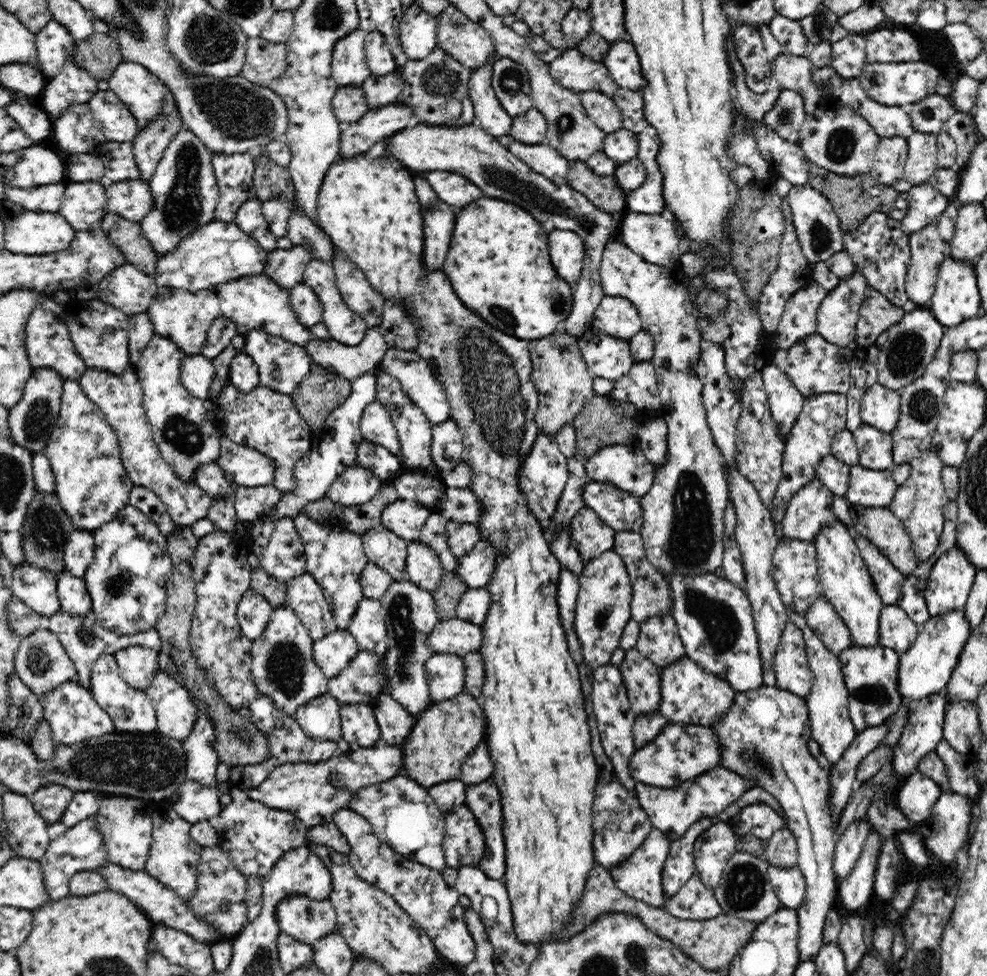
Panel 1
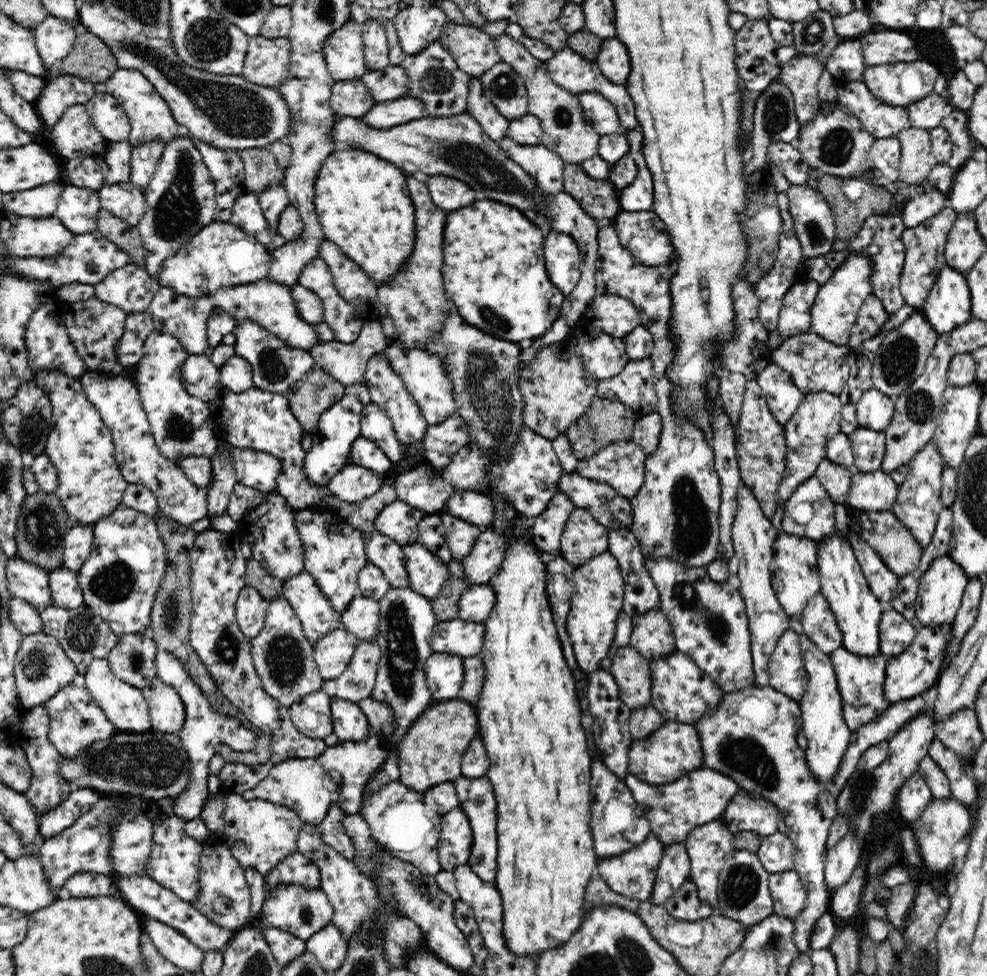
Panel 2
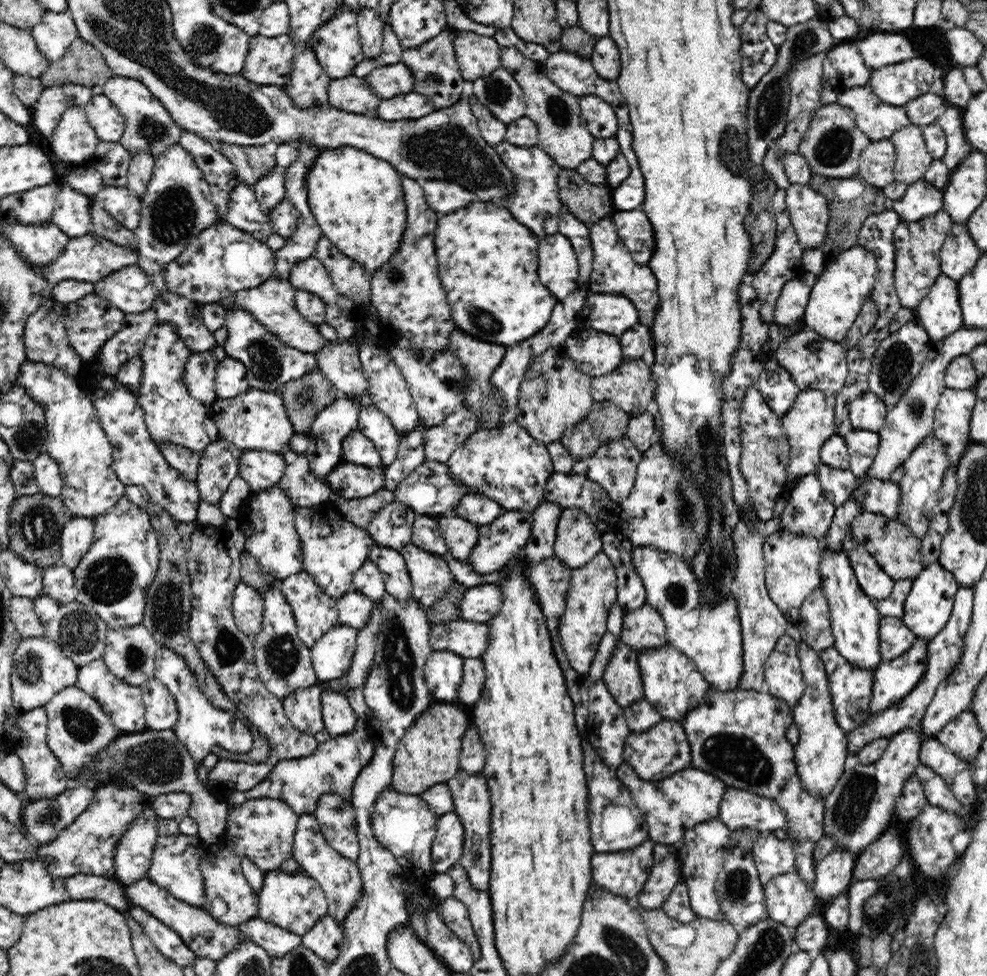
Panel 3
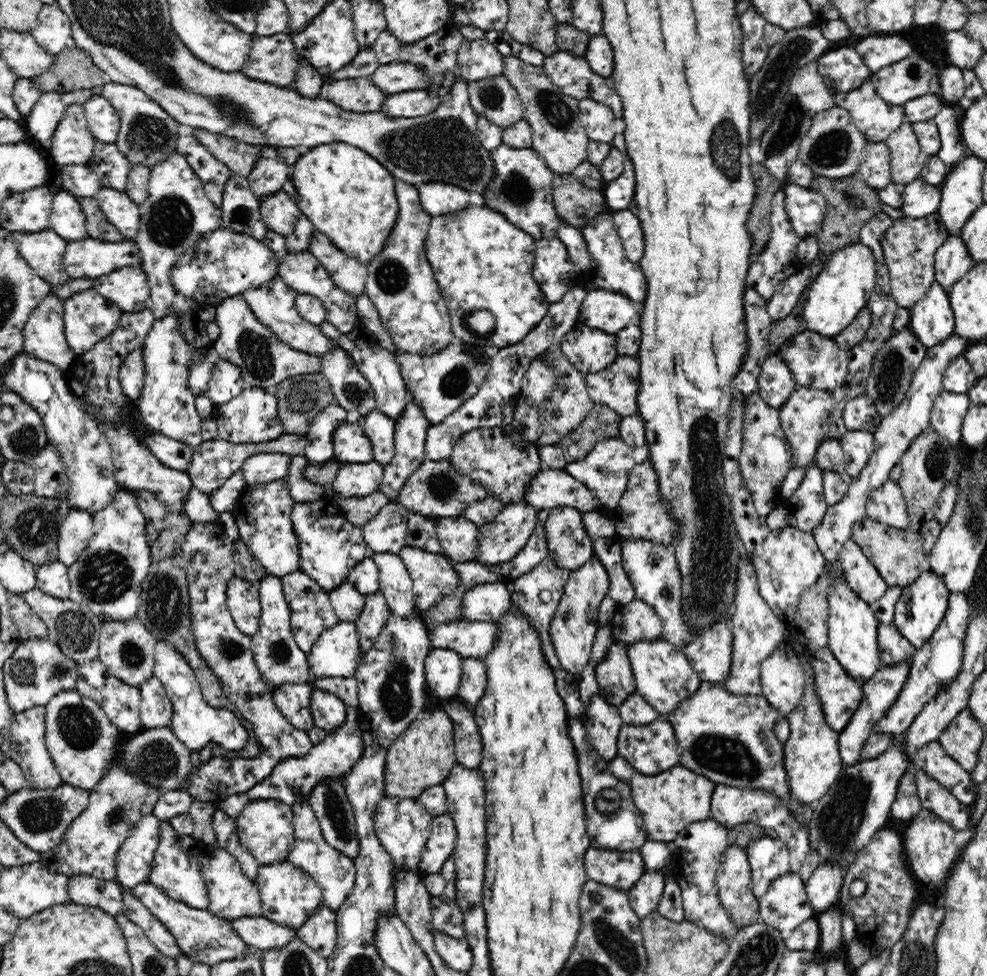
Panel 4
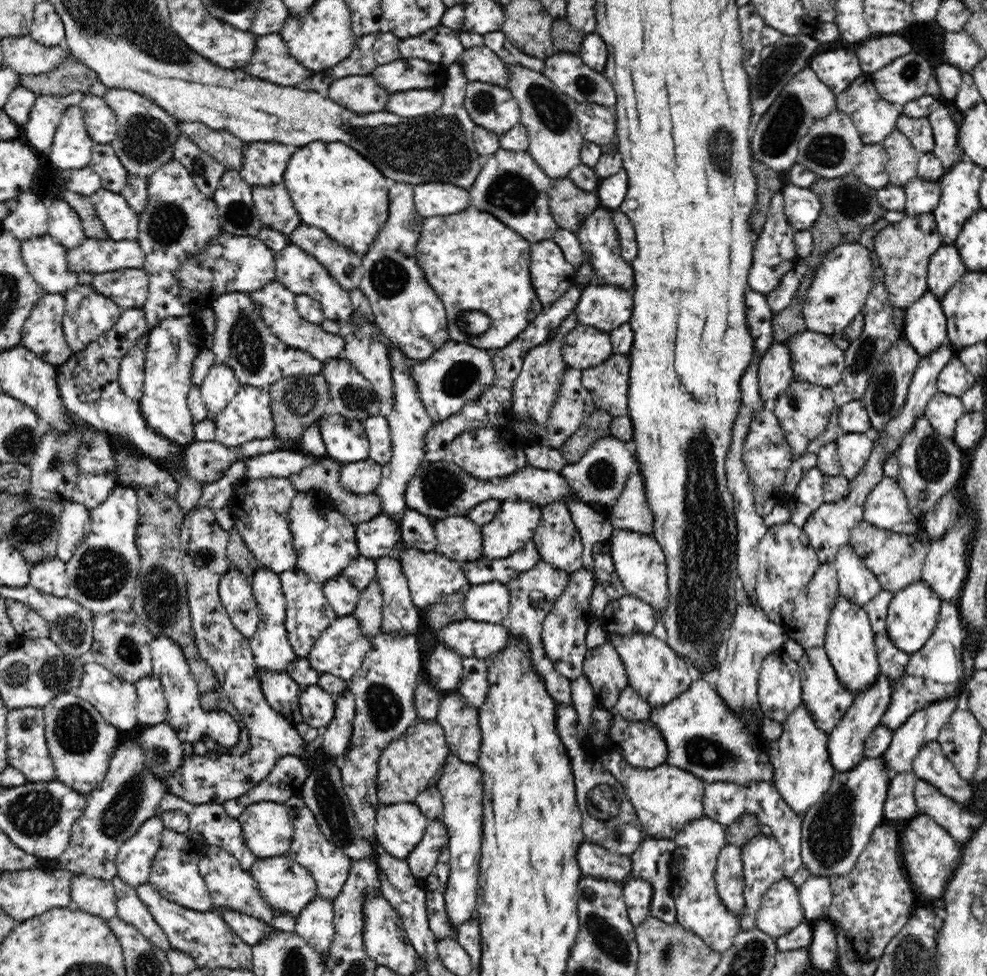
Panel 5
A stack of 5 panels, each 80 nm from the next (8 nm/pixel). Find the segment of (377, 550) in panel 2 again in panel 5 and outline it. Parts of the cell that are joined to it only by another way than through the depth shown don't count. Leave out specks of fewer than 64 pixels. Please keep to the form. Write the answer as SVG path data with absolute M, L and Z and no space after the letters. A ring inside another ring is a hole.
M388 555L375 560L376 576L382 591L382 624L380 633L415 634L422 616L413 603L401 562Z

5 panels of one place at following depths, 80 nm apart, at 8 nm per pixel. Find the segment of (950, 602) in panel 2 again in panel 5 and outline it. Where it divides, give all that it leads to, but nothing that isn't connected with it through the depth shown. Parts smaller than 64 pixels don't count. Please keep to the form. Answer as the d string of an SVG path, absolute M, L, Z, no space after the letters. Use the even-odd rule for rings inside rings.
M918 581L895 593L888 604L888 614L886 614L886 626L884 631L888 639L909 655L918 652L926 641L932 636L940 614L940 597L928 589L930 586Z

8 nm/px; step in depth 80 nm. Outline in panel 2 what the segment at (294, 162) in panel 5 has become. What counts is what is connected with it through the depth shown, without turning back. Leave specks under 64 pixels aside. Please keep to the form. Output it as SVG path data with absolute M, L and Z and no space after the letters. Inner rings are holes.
M362 149L334 151L322 162L314 178L314 207L326 240L333 242L347 258L356 262L375 282L388 282L390 274L401 270L410 257L415 237L415 209L406 178L408 176L391 162Z

